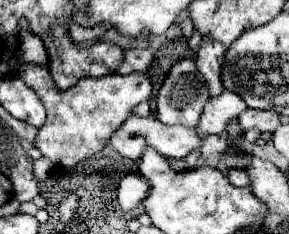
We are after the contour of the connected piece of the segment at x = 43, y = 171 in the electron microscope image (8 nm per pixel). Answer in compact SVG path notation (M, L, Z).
M45 157L37 159L35 165L33 165L33 171L35 171L37 181L45 181L51 175L51 169L53 169L53 163L49 159L45 159Z

